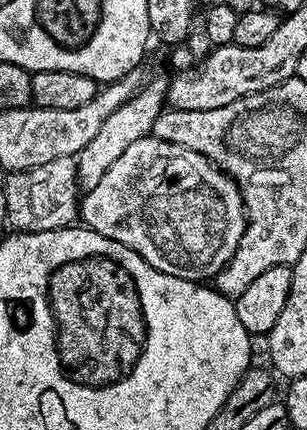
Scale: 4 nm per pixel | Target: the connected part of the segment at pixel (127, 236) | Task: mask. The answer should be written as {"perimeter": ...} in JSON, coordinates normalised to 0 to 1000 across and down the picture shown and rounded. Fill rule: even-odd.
{"perimeter":[[[505,319],[436,328],[436,337],[423,337],[423,347],[410,347],[410,356],[397,356],[397,365],[384,365],[384,374],[371,374],[371,384],[358,384],[355,398],[332,409],[332,421],[319,421],[319,430],[306,430],[306,440],[293,440],[270,456],[261,500],[267,502],[270,526],[290,528],[300,537],[332,542],[332,551],[358,551],[371,560],[436,579],[436,588],[450,588],[479,612],[502,616],[502,626],[515,626],[544,640],[629,653],[687,651],[743,614],[749,598],[762,598],[762,588],[788,560],[788,542],[801,516],[782,435],[756,419],[739,398],[717,395],[700,379],[684,377],[668,360],[645,356],[632,347]]]}

